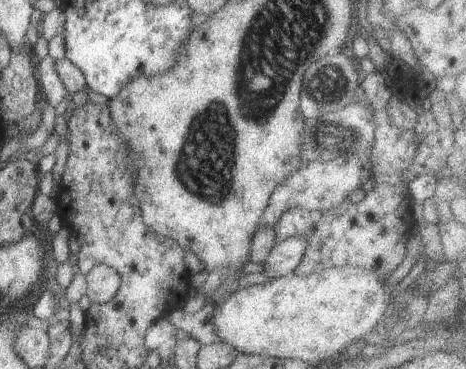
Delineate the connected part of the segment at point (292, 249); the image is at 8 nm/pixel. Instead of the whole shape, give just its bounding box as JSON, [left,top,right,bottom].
[262,238,307,279]

